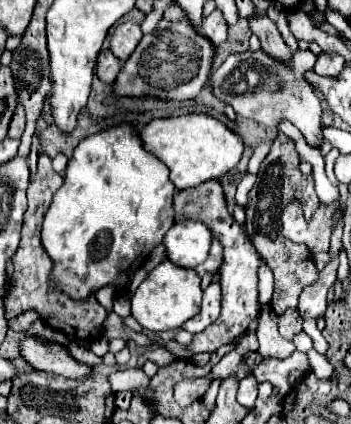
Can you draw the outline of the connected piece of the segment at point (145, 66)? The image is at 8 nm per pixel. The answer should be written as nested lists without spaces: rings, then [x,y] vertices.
[[[162,18],[154,34],[144,34],[142,42],[124,62],[118,78],[112,86],[114,98],[160,98],[160,100],[192,100],[206,86],[210,68],[216,56],[214,44],[200,32],[194,30],[188,18],[172,22]]]

